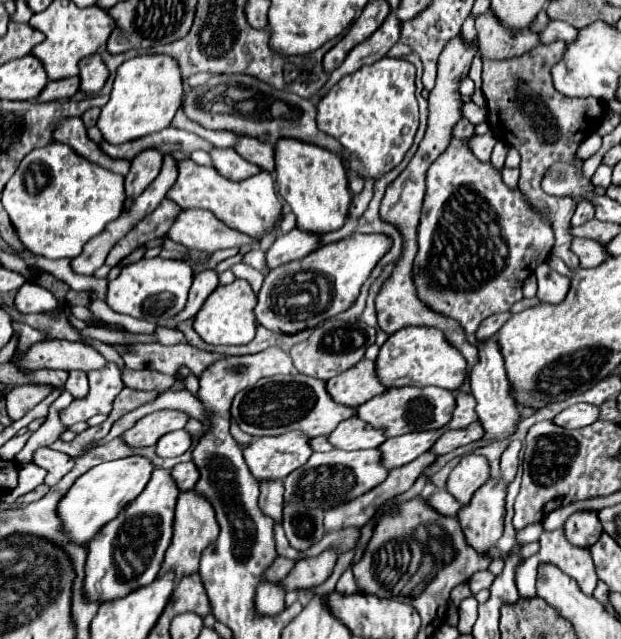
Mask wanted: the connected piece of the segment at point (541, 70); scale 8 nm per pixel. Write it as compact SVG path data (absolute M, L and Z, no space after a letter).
M555 41L551 45L539 45L537 49L525 53L523 57L515 57L515 59L507 59L507 61L483 61L483 87L481 89L483 89L485 101L487 101L487 123L489 123L491 131L505 145L515 147L521 153L519 191L525 195L527 201L531 201L533 209L539 211L553 225L553 233L555 233L553 255L563 259L571 269L577 269L579 267L577 255L573 251L569 251L569 243L573 243L573 239L575 239L571 235L571 217L575 213L577 201L573 201L573 197L545 195L545 191L541 189L541 177L545 175L545 169L549 169L549 165L553 165L557 161L573 161L573 165L577 165L577 169L583 167L583 161L577 157L577 149L593 133L593 129L601 121L601 117L605 117L605 103L597 101L595 97L571 99L553 89L553 79L549 77L549 69L557 61L561 61L561 55L565 55L565 45L567 43L563 43L563 41Z

